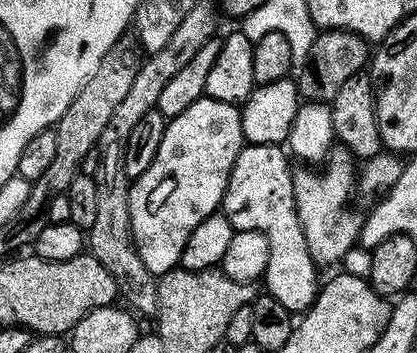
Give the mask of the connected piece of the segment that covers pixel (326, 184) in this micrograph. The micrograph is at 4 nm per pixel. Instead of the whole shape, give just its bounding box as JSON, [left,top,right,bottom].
[293,146,363,265]

